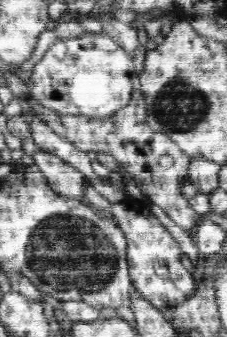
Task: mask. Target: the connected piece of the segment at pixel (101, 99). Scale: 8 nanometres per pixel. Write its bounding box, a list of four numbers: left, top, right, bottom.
[28,32,140,119]

